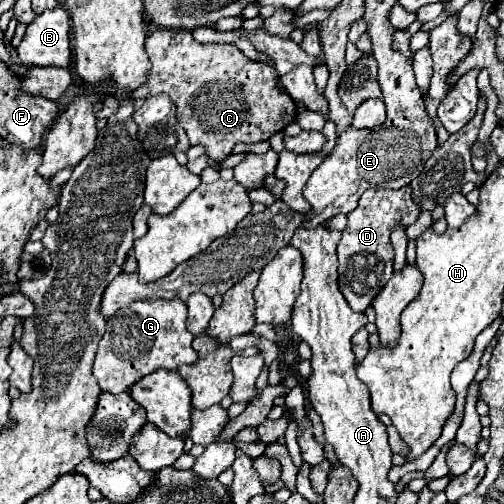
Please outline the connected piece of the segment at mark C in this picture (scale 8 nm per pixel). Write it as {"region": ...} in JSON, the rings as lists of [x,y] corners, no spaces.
{"region":[[[160,28],[146,38],[146,54],[152,62],[150,80],[134,92],[134,98],[150,98],[162,92],[168,94],[176,104],[176,118],[186,130],[190,144],[204,146],[208,150],[208,156],[216,162],[232,156],[236,144],[254,144],[268,140],[272,134],[282,132],[290,122],[296,120],[294,100],[276,88],[276,68],[262,62],[252,62],[232,44],[200,44],[194,42],[190,32],[172,32]]]}

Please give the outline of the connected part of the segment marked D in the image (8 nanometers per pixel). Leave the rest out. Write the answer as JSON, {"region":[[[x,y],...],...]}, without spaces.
{"region":[[[410,186],[400,190],[370,188],[362,194],[358,208],[348,212],[348,224],[338,244],[340,260],[340,290],[354,312],[364,312],[372,298],[382,290],[384,282],[394,274],[394,248],[390,244],[390,232],[396,224],[410,226],[420,214],[420,206],[410,196]]]}

